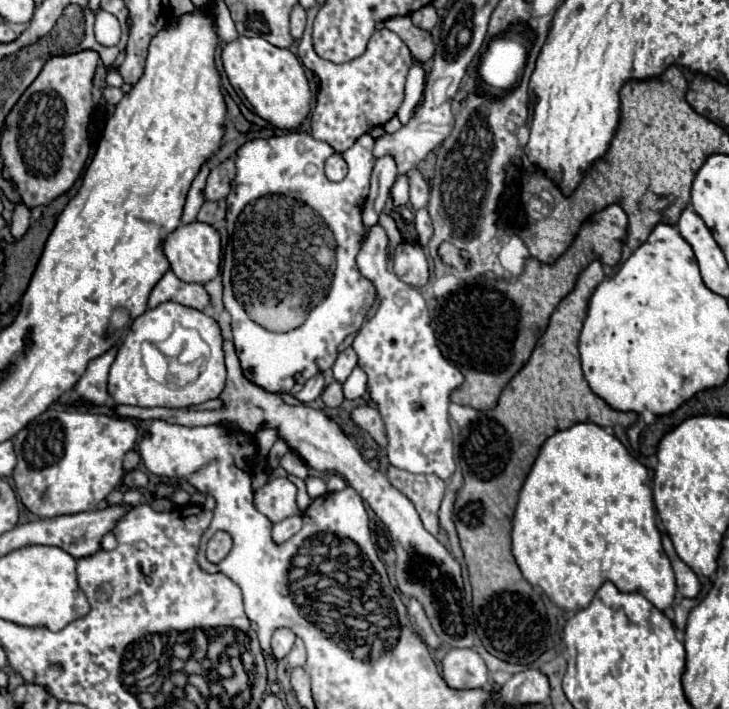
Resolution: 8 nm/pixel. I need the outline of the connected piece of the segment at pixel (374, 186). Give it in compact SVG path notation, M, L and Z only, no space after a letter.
M380 157L376 161L372 171L372 181L370 181L370 195L362 209L362 219L366 227L372 227L378 223L378 217L384 211L384 205L388 201L388 191L394 185L396 175L398 171L392 157Z

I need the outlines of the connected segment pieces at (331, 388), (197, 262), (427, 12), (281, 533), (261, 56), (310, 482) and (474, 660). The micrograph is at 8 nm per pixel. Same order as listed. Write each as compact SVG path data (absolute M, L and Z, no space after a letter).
M338 381L330 383L324 393L322 393L322 401L326 403L326 407L340 407L340 403L344 401L344 395L342 395L342 385Z
M188 223L188 225L180 225L174 233L168 235L166 243L164 243L164 253L170 261L170 269L176 273L176 277L180 277L182 281L188 283L208 283L212 281L218 271L220 271L220 257L222 257L222 245L220 245L220 233L208 225L208 223Z
M426 5L422 9L418 9L418 13L412 13L412 23L420 29L432 29L438 23L438 15L436 15L436 7L434 5Z
M294 515L294 517L288 517L288 519L280 521L280 523L276 523L272 527L272 539L274 539L274 543L280 545L280 543L288 541L292 535L296 535L300 531L300 527L302 527L302 517L300 515Z
M238 37L222 49L222 65L230 85L240 89L254 113L278 129L298 129L310 113L312 91L302 63L288 49L270 45L262 37Z
M308 475L308 477L304 479L304 483L306 483L306 491L308 491L310 499L316 499L316 497L320 497L320 495L324 495L324 493L328 491L328 489L326 489L326 481L320 479L320 477Z
M450 649L442 659L442 679L450 689L488 685L488 667L474 649Z

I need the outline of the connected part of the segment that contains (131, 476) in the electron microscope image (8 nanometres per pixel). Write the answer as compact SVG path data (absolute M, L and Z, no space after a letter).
M132 469L124 475L124 487L128 489L144 489L148 487L148 475L140 469Z

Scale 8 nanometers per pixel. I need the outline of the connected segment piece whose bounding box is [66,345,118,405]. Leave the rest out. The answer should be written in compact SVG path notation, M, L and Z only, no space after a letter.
M114 345L104 355L90 361L86 373L80 377L76 387L68 393L66 403L74 403L78 399L86 399L92 405L104 405L108 401L108 371L118 353L118 345Z

